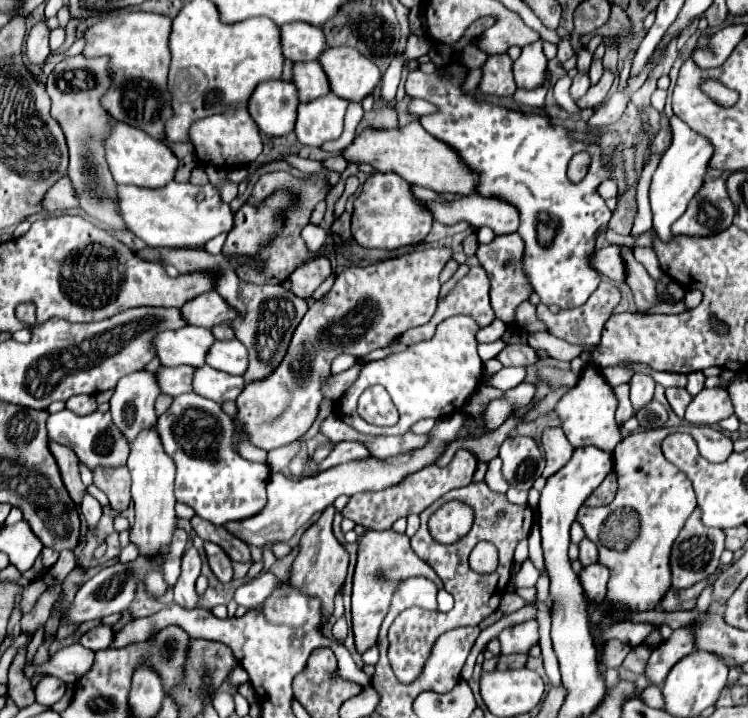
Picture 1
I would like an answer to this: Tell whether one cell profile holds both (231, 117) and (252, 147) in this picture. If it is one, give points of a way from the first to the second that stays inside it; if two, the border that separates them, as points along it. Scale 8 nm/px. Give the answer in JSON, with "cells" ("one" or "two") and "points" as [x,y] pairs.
{"cells":"one","points":[[237,138],[248,150]]}

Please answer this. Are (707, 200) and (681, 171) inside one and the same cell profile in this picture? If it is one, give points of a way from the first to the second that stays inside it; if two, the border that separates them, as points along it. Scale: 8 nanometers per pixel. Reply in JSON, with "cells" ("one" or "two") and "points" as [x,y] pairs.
{"cells":"two","points":[[673,236],[671,228],[674,221],[677,221],[686,212],[691,200],[699,194],[700,189],[704,187],[704,183],[708,180]]}

